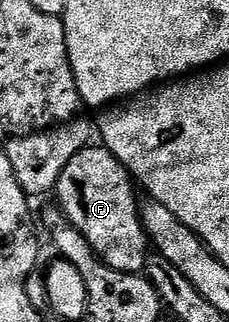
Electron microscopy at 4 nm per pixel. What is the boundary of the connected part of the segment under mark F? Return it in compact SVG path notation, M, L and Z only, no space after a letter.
M87 146L78 150L70 162L61 171L61 176L56 182L54 189L55 203L58 205L65 218L90 242L94 254L106 266L110 266L119 272L135 272L137 274L145 271L150 255L150 241L144 229L144 223L140 220L141 201L136 200L137 185L128 174L128 169L114 158L114 154L109 148L103 146Z

